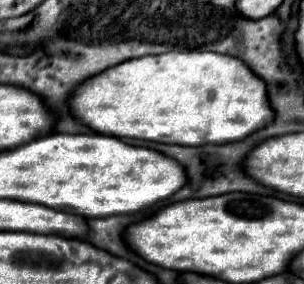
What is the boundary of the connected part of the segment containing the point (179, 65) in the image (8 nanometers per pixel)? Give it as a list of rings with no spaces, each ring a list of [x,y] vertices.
[[[173,52],[121,62],[83,82],[71,96],[71,110],[97,134],[183,146],[239,142],[275,118],[265,82],[239,58],[209,52]]]

